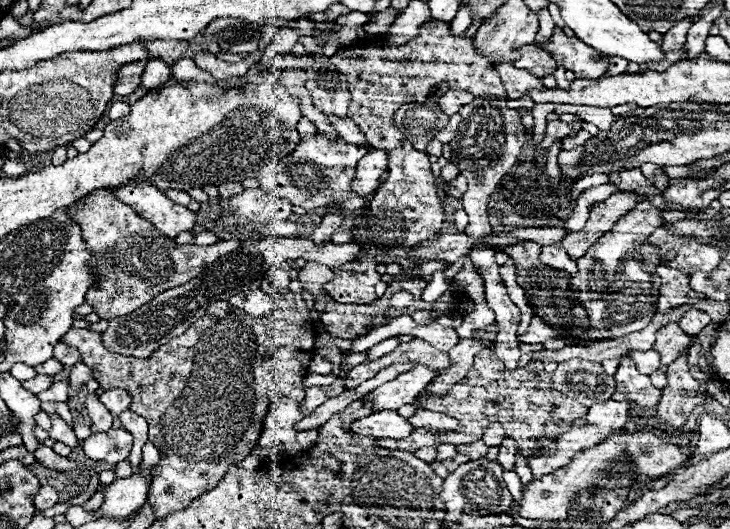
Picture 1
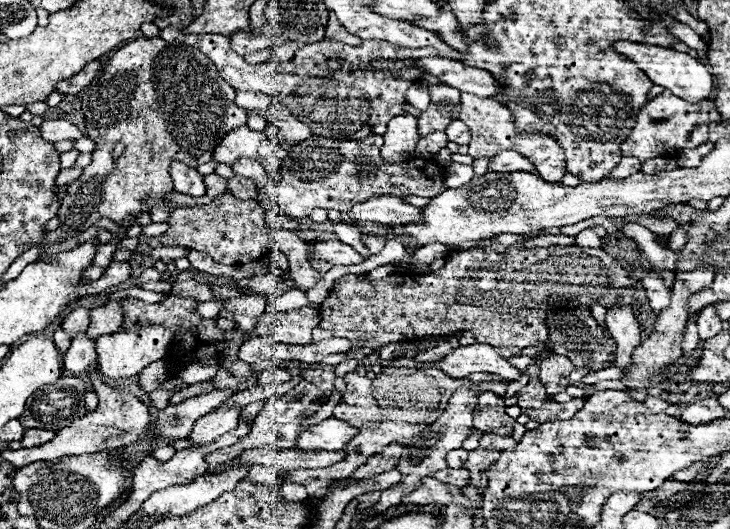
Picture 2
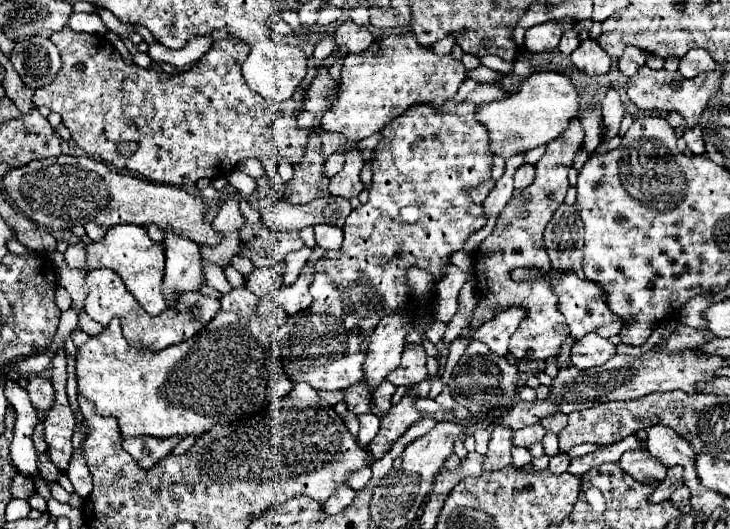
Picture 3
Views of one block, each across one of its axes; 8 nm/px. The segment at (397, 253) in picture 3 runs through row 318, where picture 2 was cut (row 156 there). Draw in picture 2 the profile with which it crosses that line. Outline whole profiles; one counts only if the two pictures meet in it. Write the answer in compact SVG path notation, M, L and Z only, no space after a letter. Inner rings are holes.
M370 134L364 140L330 140L330 138L310 136L310 138L294 144L292 150L288 150L288 158L280 164L280 176L274 180L268 176L268 182L261 184L262 192L265 195L268 194L268 198L274 200L284 210L284 214L288 214L290 218L308 218L314 208L350 212L350 206L354 206L358 202L366 202L366 198L370 198L374 194L394 194L400 198L406 198L406 196L434 198L440 192L444 192L444 168L434 159L429 159L429 162L426 160L425 166L421 168L414 164L414 160L408 160L402 164L400 162L386 164L380 158L380 146L382 146L382 136L376 136L376 134ZM312 162L318 166L328 162L330 172L320 174L322 168L312 168Z

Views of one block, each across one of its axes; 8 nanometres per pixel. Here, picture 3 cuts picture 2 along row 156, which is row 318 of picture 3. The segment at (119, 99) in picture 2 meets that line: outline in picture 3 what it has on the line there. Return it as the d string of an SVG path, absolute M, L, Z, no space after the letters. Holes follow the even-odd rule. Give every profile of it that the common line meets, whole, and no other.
M98 268L98 270L90 270L86 274L86 286L88 286L88 296L84 302L84 310L88 312L88 316L96 322L100 322L104 328L110 324L112 318L120 318L122 322L122 330L126 340L130 340L136 346L148 348L148 350L164 350L168 346L180 344L188 338L192 338L196 332L200 332L220 310L220 302L214 298L206 298L198 292L190 292L184 294L176 306L176 310L168 310L162 312L158 316L150 316L138 302L136 298L128 292L128 288L124 286L122 278L106 268Z

